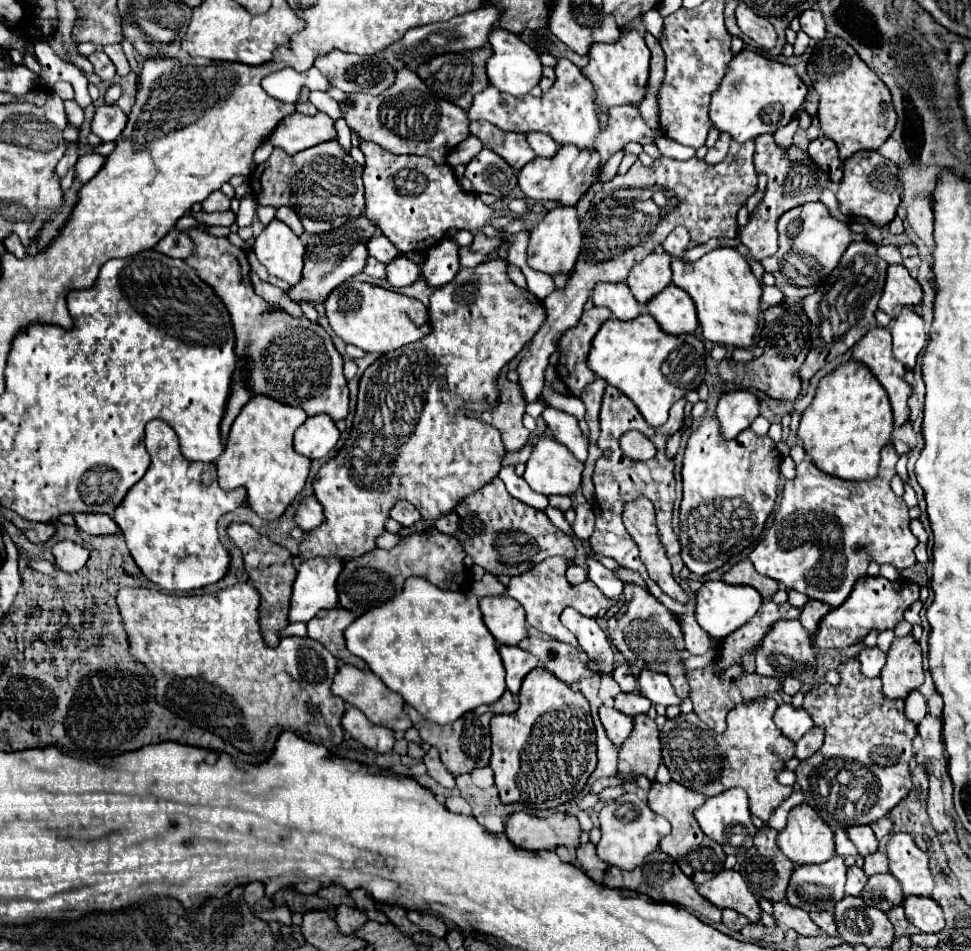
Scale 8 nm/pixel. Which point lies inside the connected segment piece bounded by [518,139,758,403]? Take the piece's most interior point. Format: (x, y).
(630, 215)

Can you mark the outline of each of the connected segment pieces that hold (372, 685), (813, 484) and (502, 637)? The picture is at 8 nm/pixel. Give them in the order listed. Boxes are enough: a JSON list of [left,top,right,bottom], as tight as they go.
[[332,665,412,731],[750,443,918,609],[480,597,528,645]]

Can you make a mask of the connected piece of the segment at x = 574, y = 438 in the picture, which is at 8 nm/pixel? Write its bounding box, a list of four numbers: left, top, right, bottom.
[542,407,588,463]

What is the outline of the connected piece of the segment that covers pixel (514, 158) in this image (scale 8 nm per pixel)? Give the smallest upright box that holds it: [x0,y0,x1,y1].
[470,121,536,171]

